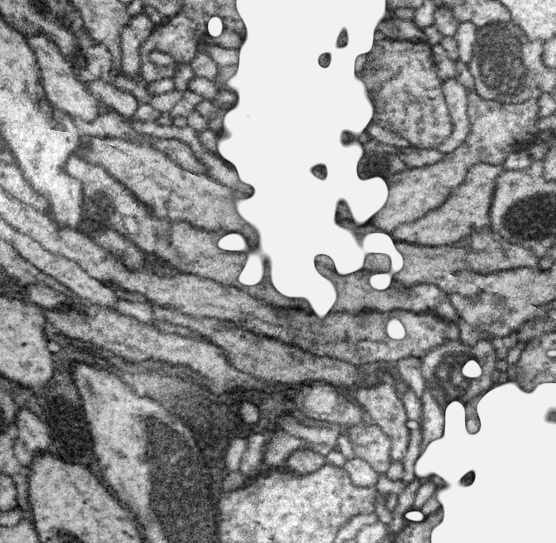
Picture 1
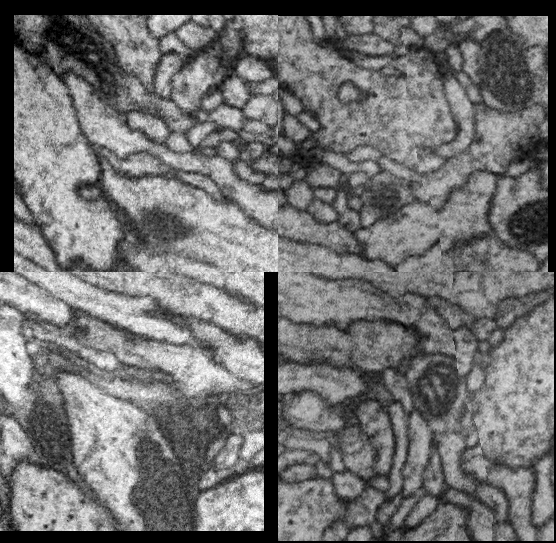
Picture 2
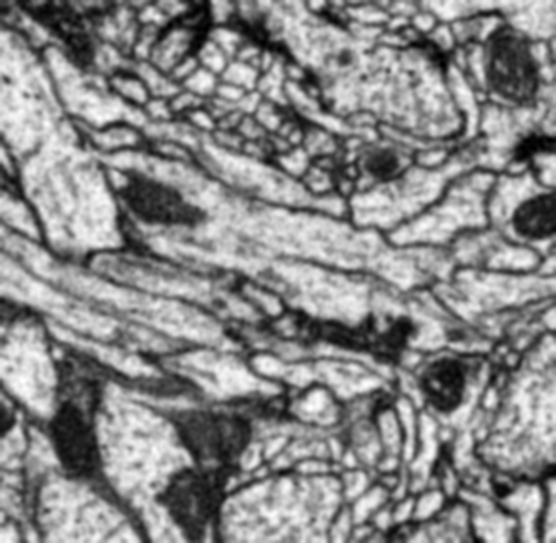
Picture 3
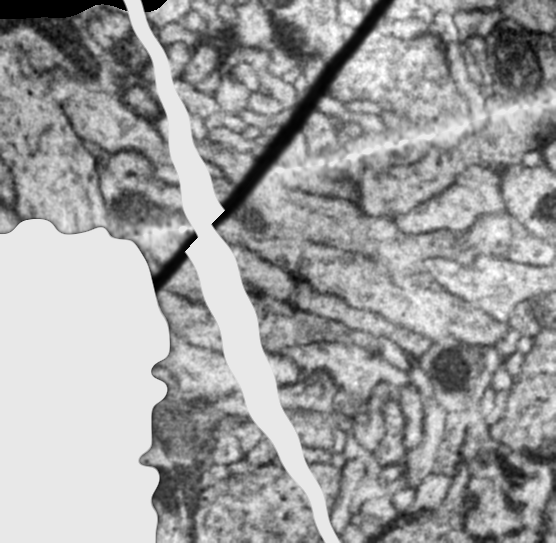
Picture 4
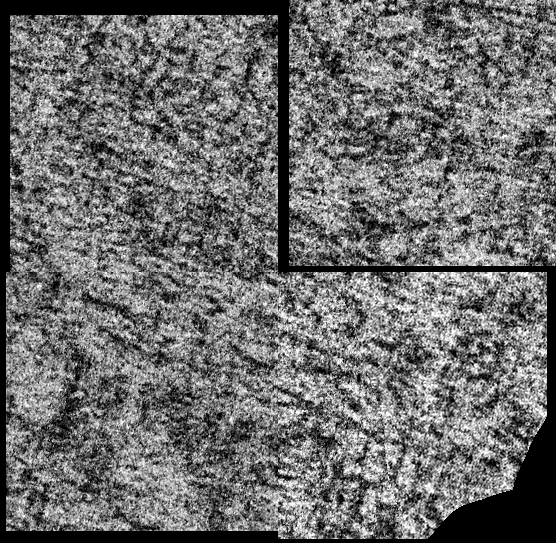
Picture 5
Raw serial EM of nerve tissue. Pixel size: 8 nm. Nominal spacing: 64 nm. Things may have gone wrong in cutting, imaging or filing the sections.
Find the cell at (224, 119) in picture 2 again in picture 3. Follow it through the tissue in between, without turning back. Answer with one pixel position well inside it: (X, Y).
(202, 82)

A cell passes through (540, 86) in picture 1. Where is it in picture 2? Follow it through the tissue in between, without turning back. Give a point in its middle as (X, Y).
(511, 77)

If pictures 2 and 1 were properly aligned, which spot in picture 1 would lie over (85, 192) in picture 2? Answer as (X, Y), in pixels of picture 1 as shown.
(82, 168)

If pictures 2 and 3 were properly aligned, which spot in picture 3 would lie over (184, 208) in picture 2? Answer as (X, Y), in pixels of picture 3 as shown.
(159, 176)

